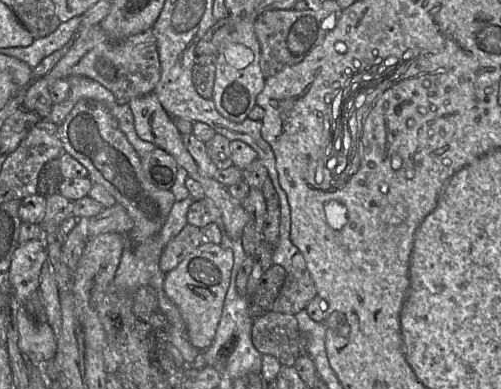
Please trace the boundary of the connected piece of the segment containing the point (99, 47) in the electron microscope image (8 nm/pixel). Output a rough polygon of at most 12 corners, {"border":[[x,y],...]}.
{"border":[[78,30],[54,69],[27,86],[22,109],[48,119],[52,84],[85,76],[119,104],[154,92],[153,30],[112,42]]}

